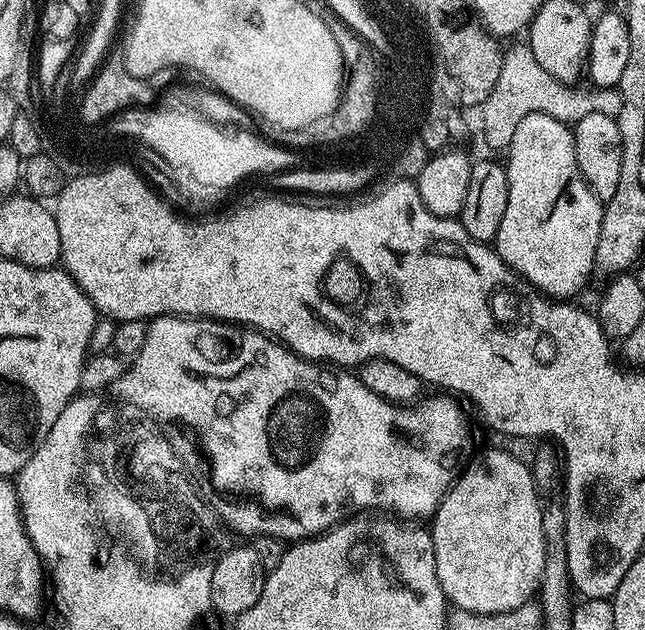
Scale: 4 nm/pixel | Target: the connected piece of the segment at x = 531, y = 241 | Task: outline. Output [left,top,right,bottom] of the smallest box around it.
[494,113,604,302]

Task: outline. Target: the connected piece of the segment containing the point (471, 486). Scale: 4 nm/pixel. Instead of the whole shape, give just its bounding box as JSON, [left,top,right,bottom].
[430,448,544,614]

